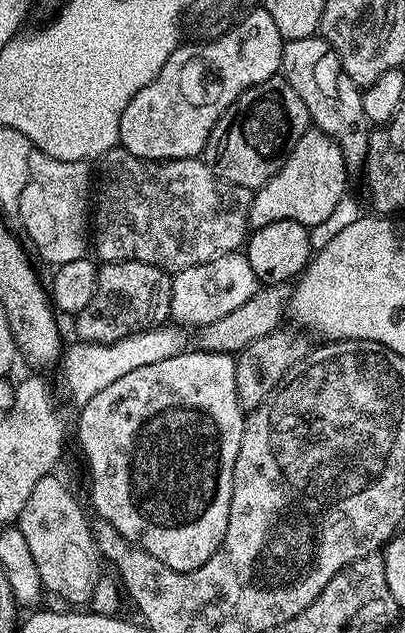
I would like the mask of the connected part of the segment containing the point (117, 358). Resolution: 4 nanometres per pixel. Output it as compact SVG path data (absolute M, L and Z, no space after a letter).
M175 323L156 325L154 329L143 329L140 333L129 335L125 339L117 339L108 345L76 340L75 345L68 344L61 358L63 369L63 385L71 392L76 406L82 407L97 391L105 391L109 383L121 379L121 375L129 375L129 371L137 371L137 367L149 367L149 363L161 363L161 359L173 359L184 352L187 337L184 330Z

